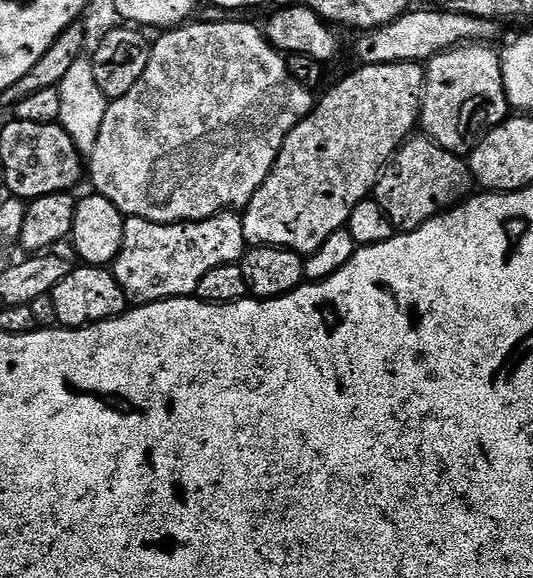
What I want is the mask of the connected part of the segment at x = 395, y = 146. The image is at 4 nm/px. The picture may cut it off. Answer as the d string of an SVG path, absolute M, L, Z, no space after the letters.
M394 62L393 64L377 64L376 66L360 65L356 74L351 74L348 78L343 78L323 99L316 101L312 105L310 114L297 124L297 128L293 128L289 132L289 136L285 140L283 147L279 149L277 160L273 164L273 168L269 172L269 176L261 184L261 188L257 188L257 192L251 197L245 209L242 211L243 227L245 228L245 240L252 246L281 246L284 250L295 250L301 255L312 254L317 248L321 248L321 244L325 244L325 240L329 240L329 236L333 236L333 232L344 229L349 220L349 212L353 212L353 208L361 200L365 200L374 191L377 181L379 181L384 167L395 157L395 153L399 150L409 138L412 137L413 131L416 129L417 123L421 118L421 107L423 104L423 87L425 85L425 70L420 63L417 62Z

